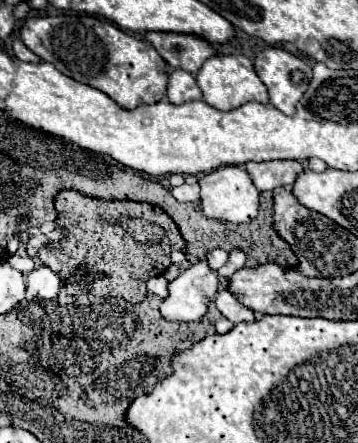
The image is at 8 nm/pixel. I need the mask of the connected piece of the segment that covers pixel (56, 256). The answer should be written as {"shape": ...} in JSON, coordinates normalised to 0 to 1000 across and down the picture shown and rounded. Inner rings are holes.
{"shape":[[[176,427],[154,440],[154,472],[159,472],[159,499],[154,508],[170,517],[187,517],[182,549],[159,549],[154,558],[126,553],[109,562],[109,585],[120,598],[131,598],[148,616],[182,634],[204,607],[226,594],[254,598],[265,612],[293,616],[288,630],[254,634],[254,661],[288,666],[288,670],[338,670],[360,684],[388,684],[411,666],[411,630],[455,621],[466,603],[478,598],[478,567],[506,567],[517,558],[517,544],[483,503],[483,494],[444,467],[416,458],[383,458],[383,454],[293,454],[243,445],[209,427]]]}

